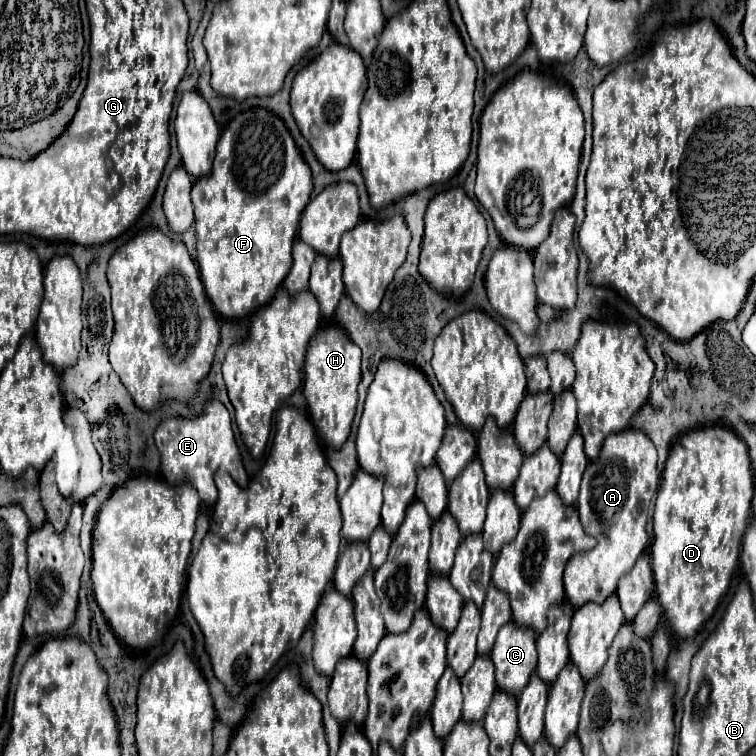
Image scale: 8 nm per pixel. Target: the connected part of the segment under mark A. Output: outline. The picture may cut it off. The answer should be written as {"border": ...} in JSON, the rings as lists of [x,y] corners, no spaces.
{"border":[[[628,428],[606,438],[600,458],[584,472],[584,482],[578,496],[578,514],[584,530],[592,534],[598,544],[586,552],[572,556],[564,568],[564,586],[568,602],[578,608],[586,602],[604,602],[616,592],[622,574],[630,572],[638,556],[648,546],[648,514],[654,490],[658,486],[656,448],[652,440],[640,430]]]}

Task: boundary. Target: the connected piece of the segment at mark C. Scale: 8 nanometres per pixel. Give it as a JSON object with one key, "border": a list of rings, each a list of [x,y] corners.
{"border":[[[508,622],[498,634],[490,658],[496,666],[498,690],[518,696],[536,670],[536,638]]]}

